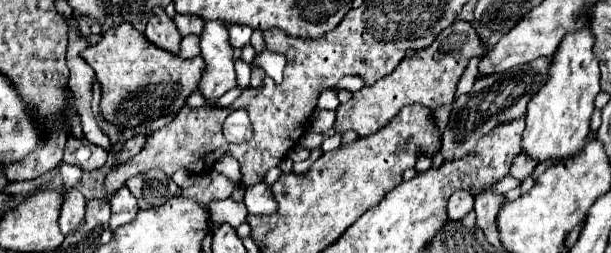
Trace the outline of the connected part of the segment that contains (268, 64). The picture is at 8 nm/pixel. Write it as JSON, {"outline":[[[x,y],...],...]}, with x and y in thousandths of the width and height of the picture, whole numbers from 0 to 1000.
{"outline":[[[432,198],[429,213],[422,213],[422,221],[416,229],[416,245],[412,245],[412,253],[426,261],[426,269],[442,300],[442,308],[458,316],[458,308],[462,308],[465,253],[468,253],[468,229],[465,229],[465,221],[458,221],[458,213],[445,213],[442,198]]]}

